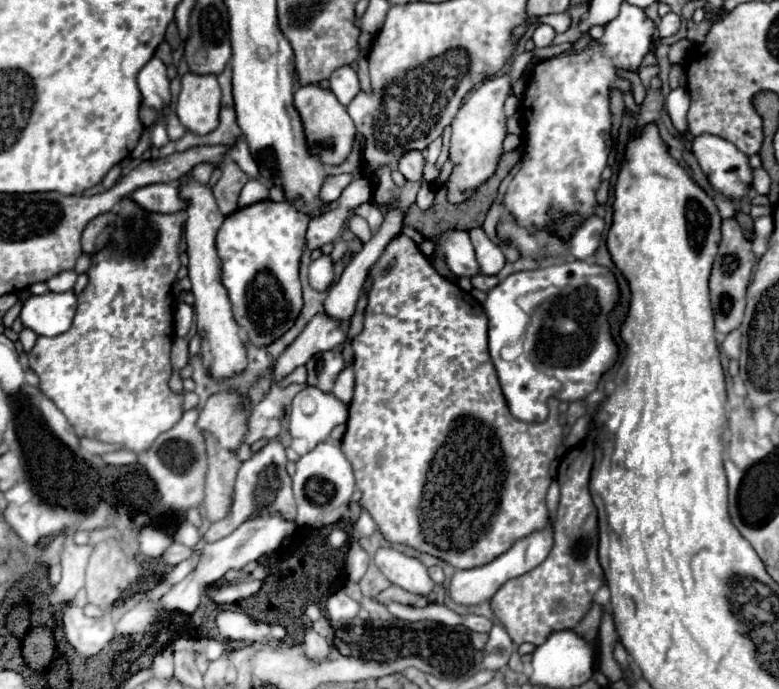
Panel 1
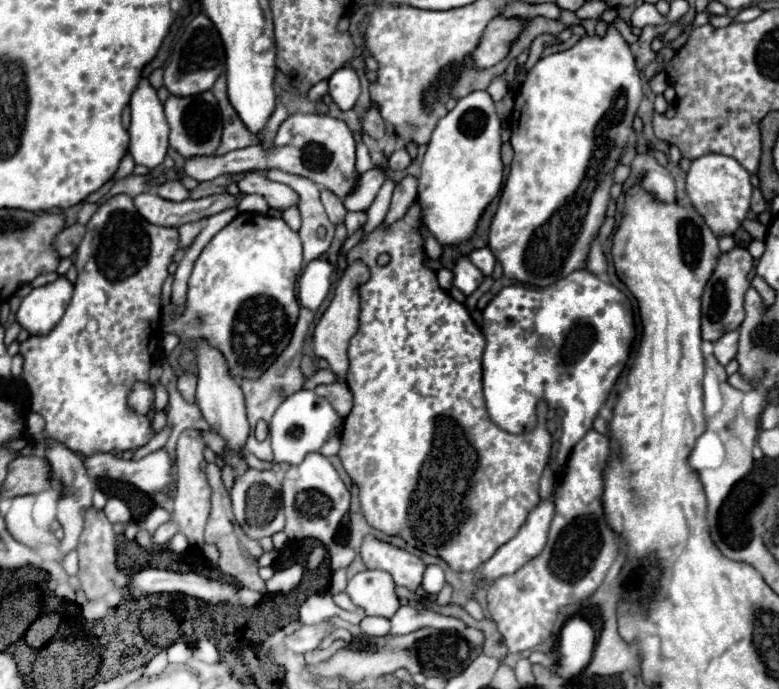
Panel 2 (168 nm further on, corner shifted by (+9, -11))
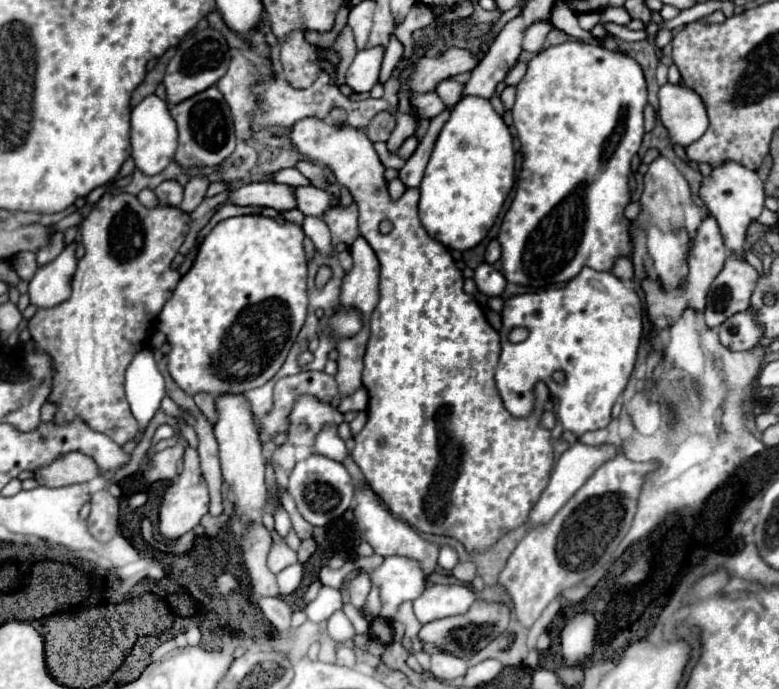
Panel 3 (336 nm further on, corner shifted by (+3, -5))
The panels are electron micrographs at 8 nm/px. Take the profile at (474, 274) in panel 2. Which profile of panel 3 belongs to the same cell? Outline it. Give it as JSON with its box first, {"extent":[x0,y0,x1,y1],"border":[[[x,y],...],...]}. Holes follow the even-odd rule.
{"extent":[473,262,505,296],"border":[[[483,262],[481,266],[475,268],[475,276],[473,276],[477,288],[481,294],[485,296],[501,296],[503,288],[505,288],[505,278],[501,272],[497,272],[491,264]]]}

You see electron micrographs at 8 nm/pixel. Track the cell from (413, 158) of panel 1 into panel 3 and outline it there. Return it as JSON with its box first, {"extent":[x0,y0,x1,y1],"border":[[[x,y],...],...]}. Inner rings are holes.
{"extent":[397,136,419,160],"border":[[[411,136],[411,138],[407,138],[405,142],[403,142],[403,146],[399,148],[399,152],[397,152],[397,156],[399,158],[403,158],[403,160],[407,160],[415,150],[417,150],[417,144],[419,144],[419,140],[415,138],[415,136]]]}

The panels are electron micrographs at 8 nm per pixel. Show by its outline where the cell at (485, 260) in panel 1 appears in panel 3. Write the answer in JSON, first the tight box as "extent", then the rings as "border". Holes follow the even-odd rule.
{"extent":[485,239,501,264],"border":[[[493,239],[491,242],[489,242],[487,250],[485,250],[485,262],[495,264],[495,262],[499,260],[499,256],[501,256],[501,246],[499,246],[497,239]]]}

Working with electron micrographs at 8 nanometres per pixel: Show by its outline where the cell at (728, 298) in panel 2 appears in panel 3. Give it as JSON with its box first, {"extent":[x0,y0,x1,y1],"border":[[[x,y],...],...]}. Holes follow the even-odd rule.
{"extent":[703,254,757,328],"border":[[[729,254],[725,268],[713,280],[707,294],[707,308],[703,312],[707,326],[717,328],[733,314],[745,312],[757,278],[757,270],[745,258]]]}

